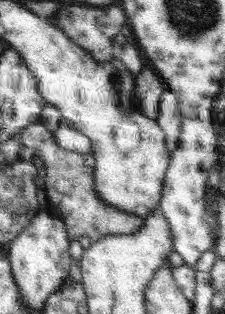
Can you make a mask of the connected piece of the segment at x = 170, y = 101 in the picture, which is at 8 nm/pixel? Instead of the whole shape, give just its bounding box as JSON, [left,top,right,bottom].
[155,89,181,154]

